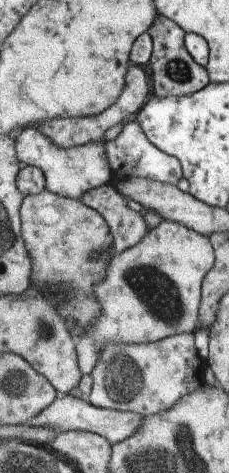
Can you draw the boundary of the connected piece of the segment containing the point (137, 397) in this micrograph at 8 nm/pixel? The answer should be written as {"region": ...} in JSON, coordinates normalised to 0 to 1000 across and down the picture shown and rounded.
{"region":[[[852,702],[655,725],[511,727],[437,744],[402,793],[389,854],[472,867],[572,869],[646,882],[725,871],[891,812],[891,765],[852,732]]]}

